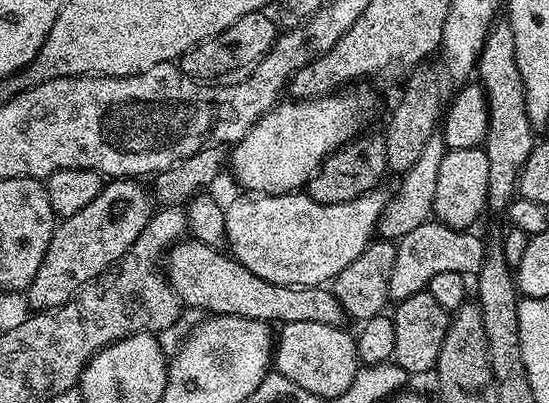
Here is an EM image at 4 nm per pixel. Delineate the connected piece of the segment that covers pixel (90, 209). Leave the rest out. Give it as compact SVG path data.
M132 178L107 181L96 196L96 200L92 200L92 204L80 208L80 212L76 212L76 216L63 218L55 225L54 235L48 244L48 252L44 252L44 260L40 264L40 268L36 268L36 276L32 276L32 284L24 292L24 298L31 306L29 308L31 311L56 310L63 306L83 286L88 285L93 278L101 276L109 266L121 260L130 251L132 244L144 232L151 214L156 209L151 191L147 187L145 190L140 183L141 181Z

